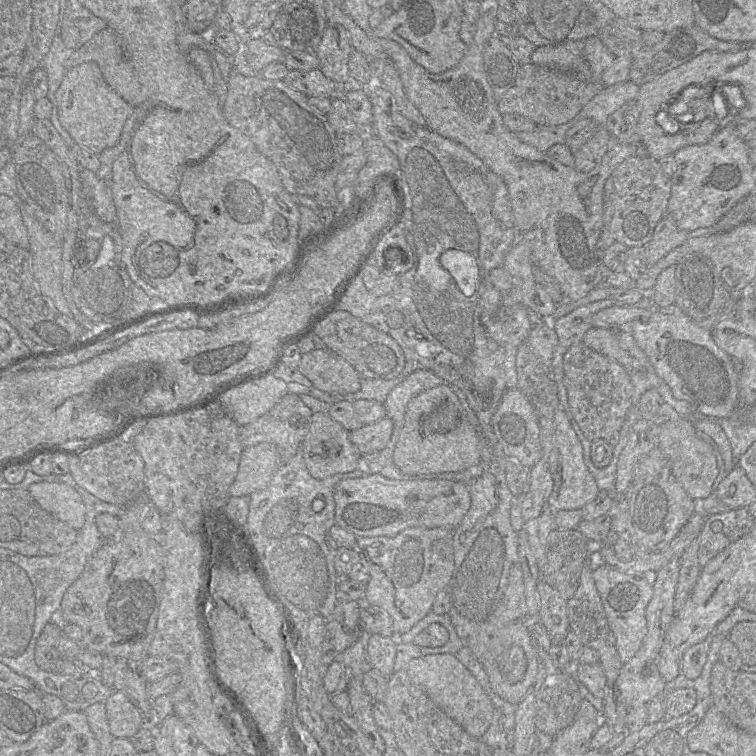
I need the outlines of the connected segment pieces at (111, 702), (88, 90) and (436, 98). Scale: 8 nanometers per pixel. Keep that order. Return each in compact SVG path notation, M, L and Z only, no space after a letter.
M115 691L104 702L110 733L114 738L131 737L139 730L142 713L121 691Z
M93 61L67 70L52 104L57 107L61 125L75 143L98 155L117 144L124 125L134 110L108 86L99 65Z
M463 17L460 38L467 47L465 54L457 65L441 74L428 72L417 64L408 52L394 40L383 38L379 39L379 43L397 68L409 100L425 118L426 127L467 147L482 160L489 170L504 180L509 193L514 229L518 233L518 240L529 244L533 265L556 280L563 300L576 301L594 289L593 279L595 279L598 267L603 264L601 260L604 251L599 251L596 243L603 229L604 184L621 162L629 157L645 156L645 149L641 145L622 143L610 135L607 151L600 163L589 172L582 173L574 167L557 162L546 152L541 152L520 141L517 134L511 132L503 122L503 115L497 106L498 101L493 95L484 70L483 47L474 44L474 34L475 25Z

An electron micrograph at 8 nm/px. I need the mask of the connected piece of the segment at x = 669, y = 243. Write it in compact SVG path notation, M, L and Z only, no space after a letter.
M666 215L657 223L651 239L643 246L648 266L653 266L674 248L688 239L688 233L677 228L673 217Z

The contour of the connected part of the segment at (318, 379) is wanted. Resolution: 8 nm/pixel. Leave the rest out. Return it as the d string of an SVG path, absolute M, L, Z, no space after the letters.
M315 349L303 354L298 370L311 381L313 387L337 398L352 396L361 387L361 377L355 368L328 349Z

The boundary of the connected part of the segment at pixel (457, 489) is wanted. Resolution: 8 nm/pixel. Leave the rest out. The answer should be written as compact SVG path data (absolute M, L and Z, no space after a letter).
M381 474L344 479L334 489L335 525L356 537L394 537L411 527L457 527L471 505L469 486L460 481L392 480Z

